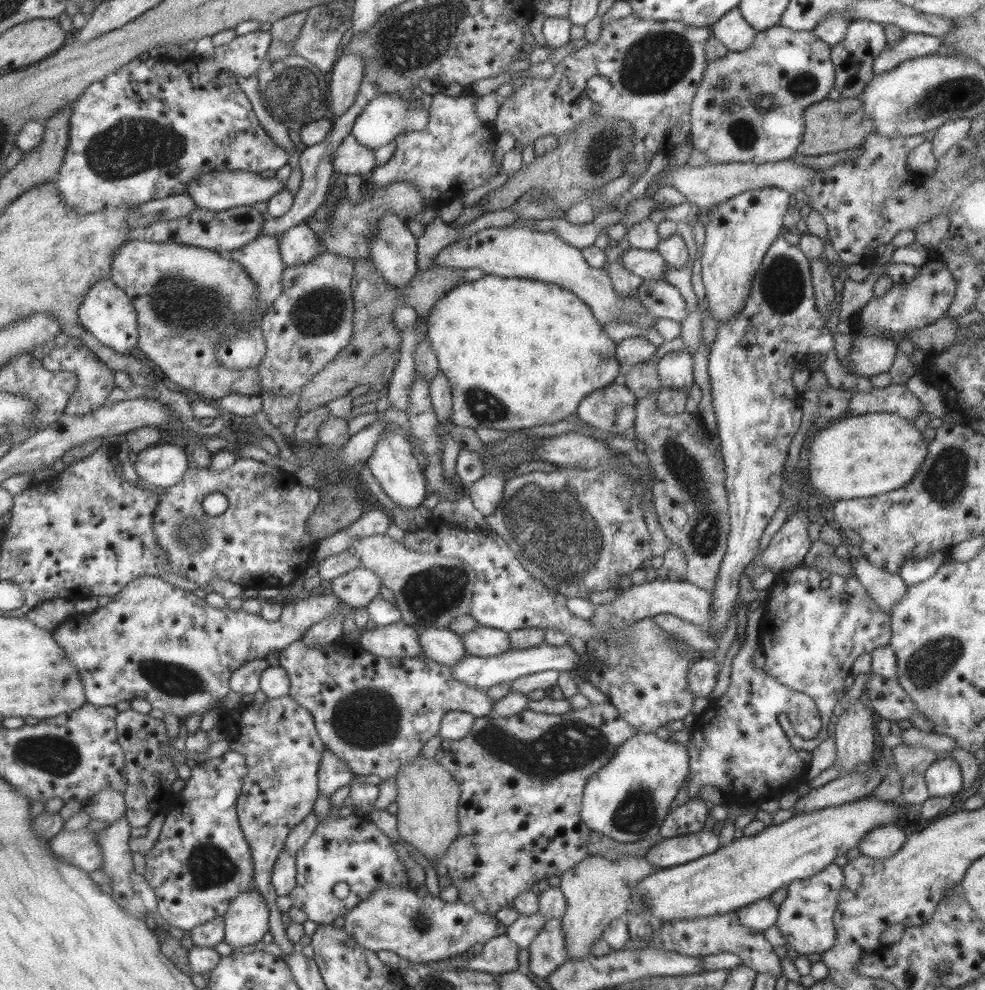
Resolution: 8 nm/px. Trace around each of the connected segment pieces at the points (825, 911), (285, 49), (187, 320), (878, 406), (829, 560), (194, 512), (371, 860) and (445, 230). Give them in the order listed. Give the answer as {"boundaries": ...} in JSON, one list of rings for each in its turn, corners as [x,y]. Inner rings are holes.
{"boundaries":[[[[834,863],[824,866],[817,874],[792,880],[787,886],[784,901],[777,906],[774,925],[791,948],[800,954],[822,953],[835,940],[836,930],[832,923],[837,895],[843,880],[842,867]]],[[[301,11],[295,14],[286,15],[279,20],[274,21],[268,25],[269,37],[271,37],[271,44],[267,50],[266,63],[268,61],[280,62],[285,57],[291,55],[295,37],[301,31],[303,23],[305,23],[306,12]]],[[[140,236],[129,238],[123,244],[120,244],[115,252],[112,254],[110,260],[110,269],[108,276],[120,288],[124,294],[130,298],[131,305],[134,306],[136,312],[136,323],[137,323],[137,342],[136,346],[141,353],[146,356],[146,360],[149,361],[153,366],[157,366],[161,369],[161,372],[175,384],[180,387],[192,390],[198,397],[219,399],[222,396],[228,394],[239,393],[242,395],[257,395],[260,392],[260,384],[258,376],[256,375],[256,367],[249,368],[247,370],[237,371],[234,368],[223,368],[218,360],[214,357],[214,344],[219,337],[225,337],[230,339],[236,332],[241,329],[248,329],[253,323],[254,318],[258,315],[258,308],[256,308],[257,299],[255,299],[255,287],[254,282],[248,278],[247,273],[243,270],[240,264],[235,261],[225,258],[221,258],[219,253],[213,250],[207,250],[206,248],[197,248],[195,246],[175,244],[175,243],[156,243],[147,242]]],[[[893,382],[880,389],[873,388],[869,392],[852,391],[847,406],[848,412],[852,414],[887,412],[909,422],[923,412],[923,404],[905,384]]],[[[820,539],[815,540],[809,546],[809,550],[806,550],[802,564],[804,567],[817,568],[819,571],[845,576],[845,578],[855,576],[853,569],[851,569],[850,560],[841,562],[836,558],[833,550],[834,548],[829,544],[822,542]]],[[[237,457],[235,462],[229,467],[225,468],[221,472],[211,472],[206,468],[188,468],[185,469],[183,476],[171,486],[165,487],[163,490],[163,494],[158,492],[158,504],[155,506],[155,512],[153,512],[153,520],[151,520],[151,531],[153,531],[153,537],[155,537],[155,541],[157,541],[157,545],[161,547],[161,551],[164,552],[165,557],[167,557],[167,561],[169,561],[169,565],[171,565],[171,569],[173,569],[173,573],[175,575],[179,575],[179,577],[185,577],[191,582],[197,583],[199,587],[209,586],[209,579],[211,577],[219,577],[221,580],[229,581],[233,584],[237,584],[242,586],[243,589],[246,588],[279,588],[282,589],[287,585],[292,585],[292,583],[296,579],[303,578],[305,571],[308,567],[311,566],[311,553],[315,551],[315,541],[311,541],[309,537],[307,537],[307,518],[311,516],[311,512],[315,510],[315,506],[319,503],[319,496],[321,496],[320,491],[324,485],[326,485],[332,478],[329,474],[332,474],[330,468],[330,461],[328,464],[323,466],[323,464],[319,463],[314,467],[317,471],[317,475],[319,476],[319,481],[321,483],[321,488],[314,487],[305,487],[305,485],[301,486],[297,482],[295,475],[293,472],[284,471],[282,469],[275,469],[267,463],[263,463],[262,461],[257,461],[251,458],[246,457]],[[213,492],[219,492],[225,496],[227,499],[227,510],[223,512],[223,514],[219,514],[219,516],[207,516],[203,510],[201,510],[201,500],[207,496],[207,494],[211,494]]],[[[359,814],[325,817],[314,826],[311,836],[294,857],[295,884],[287,895],[292,904],[303,910],[315,924],[331,923],[337,916],[344,916],[356,902],[367,898],[375,888],[383,885],[409,887],[410,884],[390,838]],[[338,882],[345,882],[349,887],[346,898],[339,899],[331,893],[331,888]]],[[[437,213],[424,226],[423,234],[416,238],[416,267],[417,270],[425,270],[432,266],[435,256],[441,248],[445,248],[449,242],[455,242],[463,238],[458,234],[458,228],[441,221]]]]}

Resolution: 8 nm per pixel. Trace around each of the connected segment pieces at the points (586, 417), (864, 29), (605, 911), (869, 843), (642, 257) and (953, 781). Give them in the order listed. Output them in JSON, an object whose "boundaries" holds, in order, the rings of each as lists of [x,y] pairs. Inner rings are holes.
{"boundaries":[[[[618,380],[583,397],[574,414],[593,428],[622,433],[634,424],[636,400],[636,396]]],[[[855,20],[848,24],[846,34],[839,43],[830,46],[830,58],[833,64],[833,89],[839,91],[840,98],[859,97],[863,86],[873,76],[873,60],[887,46],[883,26],[869,20]]],[[[626,850],[626,854],[622,855],[619,860],[614,860],[611,862],[610,860],[607,860],[606,858],[603,858],[602,856],[595,856],[594,854],[588,854],[583,860],[580,860],[576,865],[573,865],[568,871],[563,872],[562,875],[560,875],[560,883],[559,883],[559,890],[563,893],[566,907],[564,910],[564,914],[560,917],[560,931],[562,934],[562,937],[564,938],[564,947],[566,948],[566,960],[581,960],[582,958],[587,958],[588,956],[592,956],[590,948],[591,945],[596,941],[602,938],[602,932],[604,931],[604,928],[610,923],[613,922],[616,918],[619,918],[619,916],[623,915],[625,912],[627,912],[629,908],[628,904],[628,896],[630,895],[630,892],[632,891],[632,888],[637,884],[638,880],[641,880],[644,876],[650,875],[652,872],[655,872],[658,868],[657,866],[652,866],[652,864],[649,864],[644,857],[641,856],[630,856],[628,854],[628,851]]],[[[885,823],[865,832],[856,844],[861,855],[874,858],[891,856],[906,839],[901,828],[894,823]]],[[[629,247],[618,256],[623,270],[640,276],[642,280],[663,279],[663,271],[667,266],[663,257],[656,251],[639,250]]],[[[950,757],[933,761],[924,773],[928,796],[958,796],[962,774],[959,765]]]]}

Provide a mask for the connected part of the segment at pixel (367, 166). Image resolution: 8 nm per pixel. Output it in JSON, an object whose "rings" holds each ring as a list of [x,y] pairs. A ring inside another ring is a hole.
{"rings":[[[347,135],[333,154],[331,154],[331,167],[339,174],[365,174],[375,168],[375,152],[361,146],[355,137]]]}

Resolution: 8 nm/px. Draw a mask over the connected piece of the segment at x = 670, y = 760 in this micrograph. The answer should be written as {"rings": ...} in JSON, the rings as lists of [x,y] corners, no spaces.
{"rings":[[[636,731],[617,747],[605,766],[587,779],[582,792],[580,819],[590,831],[626,846],[660,838],[659,825],[689,773],[684,744],[656,737],[653,732]]]}

